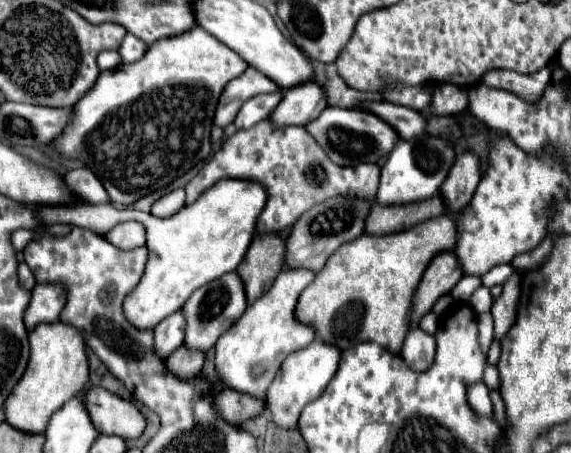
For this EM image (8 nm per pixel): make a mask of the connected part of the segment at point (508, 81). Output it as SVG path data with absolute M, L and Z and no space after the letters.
M544 67L532 75L520 75L520 73L510 73L510 71L490 71L482 83L488 87L500 87L506 89L522 99L526 99L526 103L536 103L544 89L550 85L550 75L552 69Z

